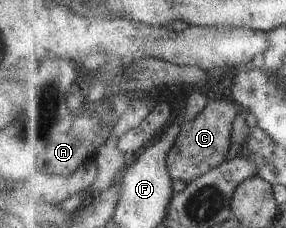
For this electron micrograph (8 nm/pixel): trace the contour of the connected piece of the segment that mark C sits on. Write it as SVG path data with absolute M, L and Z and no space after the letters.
M217 98L211 100L197 117L184 122L179 137L168 155L170 176L185 184L191 184L204 173L223 164L229 155L231 125L241 113L245 113L245 108L242 105L233 100Z

